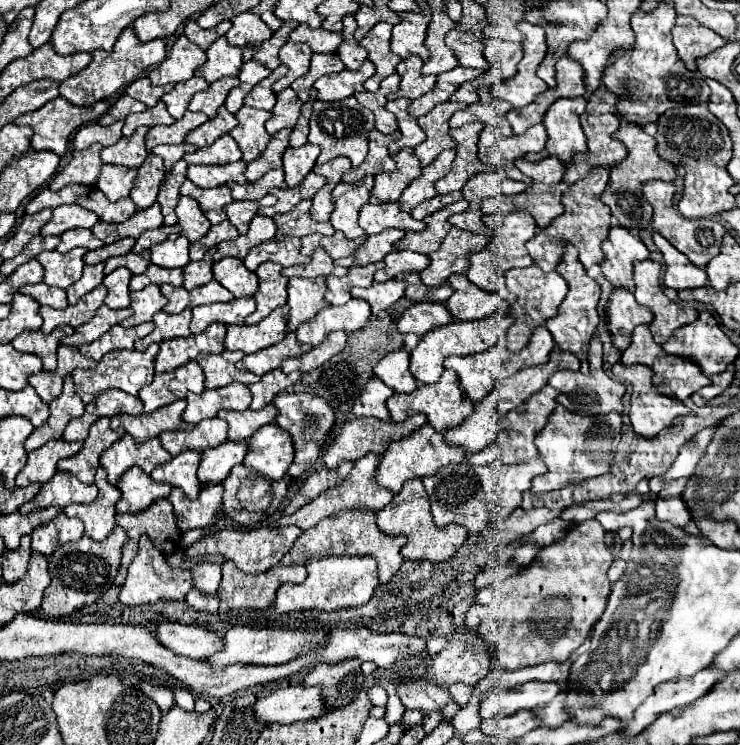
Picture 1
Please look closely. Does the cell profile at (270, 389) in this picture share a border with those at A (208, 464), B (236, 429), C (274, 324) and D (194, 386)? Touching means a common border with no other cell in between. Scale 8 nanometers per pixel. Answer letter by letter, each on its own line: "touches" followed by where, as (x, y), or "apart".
A: apart
B: touches (261, 408)
C: apart
D: apart

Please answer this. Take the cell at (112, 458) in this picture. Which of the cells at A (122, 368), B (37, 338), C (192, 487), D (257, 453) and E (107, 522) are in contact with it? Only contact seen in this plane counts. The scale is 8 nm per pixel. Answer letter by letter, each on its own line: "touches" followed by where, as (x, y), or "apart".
A: apart
B: apart
C: touches (160, 465)
D: apart
E: touches (106, 476)

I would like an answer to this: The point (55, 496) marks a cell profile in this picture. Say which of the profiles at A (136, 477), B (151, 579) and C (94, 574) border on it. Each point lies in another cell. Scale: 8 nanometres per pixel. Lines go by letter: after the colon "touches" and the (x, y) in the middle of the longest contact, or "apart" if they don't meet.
A: apart
B: apart
C: apart

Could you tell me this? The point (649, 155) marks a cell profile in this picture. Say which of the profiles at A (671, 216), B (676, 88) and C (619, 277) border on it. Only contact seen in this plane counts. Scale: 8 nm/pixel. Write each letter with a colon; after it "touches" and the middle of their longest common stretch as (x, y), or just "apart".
A: touches (647, 199)
B: touches (633, 123)
C: touches (626, 228)

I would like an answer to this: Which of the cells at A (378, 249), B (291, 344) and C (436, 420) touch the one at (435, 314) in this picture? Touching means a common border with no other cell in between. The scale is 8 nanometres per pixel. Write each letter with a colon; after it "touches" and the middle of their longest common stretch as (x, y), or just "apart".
A: apart
B: apart
C: apart

